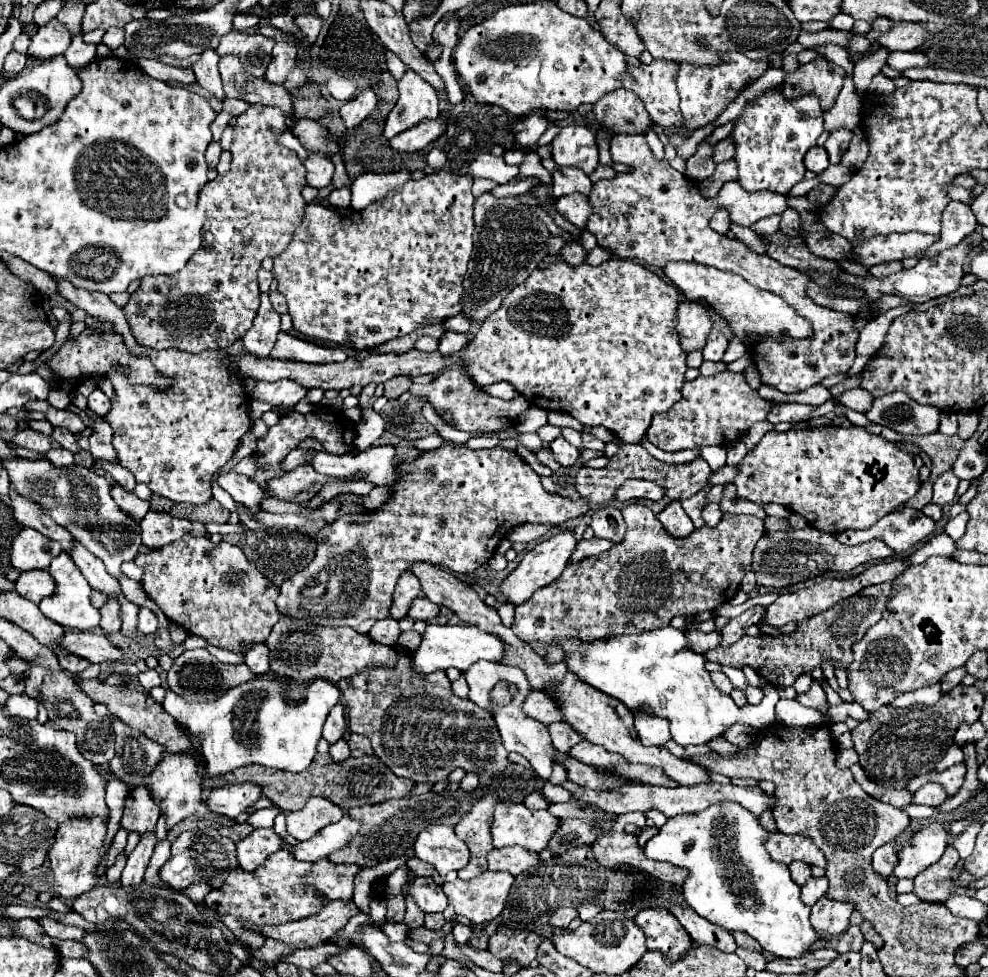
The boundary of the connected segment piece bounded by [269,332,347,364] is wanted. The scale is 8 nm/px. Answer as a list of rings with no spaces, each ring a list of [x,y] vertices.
[[[279,332],[277,344],[271,350],[269,358],[277,360],[293,360],[293,362],[313,362],[313,364],[325,364],[325,362],[345,362],[347,354],[341,348],[327,348],[319,346],[301,338],[295,338],[287,332]]]

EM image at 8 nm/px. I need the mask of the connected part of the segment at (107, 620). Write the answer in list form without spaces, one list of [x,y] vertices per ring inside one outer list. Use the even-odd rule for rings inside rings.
[[[107,598],[105,606],[101,608],[101,628],[105,630],[105,636],[119,632],[121,628],[121,604],[117,598]]]

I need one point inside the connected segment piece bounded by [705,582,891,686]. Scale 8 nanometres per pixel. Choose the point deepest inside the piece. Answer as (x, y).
(779, 660)

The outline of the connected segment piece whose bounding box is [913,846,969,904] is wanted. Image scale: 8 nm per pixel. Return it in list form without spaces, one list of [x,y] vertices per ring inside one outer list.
[[[947,846],[945,854],[941,856],[939,862],[935,862],[929,870],[923,870],[923,874],[915,876],[913,892],[921,900],[943,904],[943,900],[947,900],[947,896],[955,894],[961,888],[961,884],[969,882],[969,878],[967,878],[969,872],[965,872],[965,870],[961,872],[959,882],[951,880],[951,874],[957,872],[957,860],[959,860],[957,850],[953,846]]]

